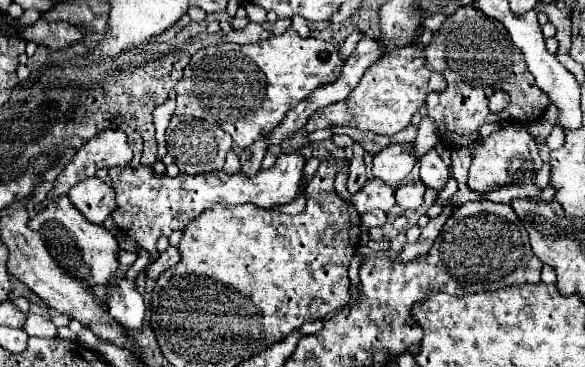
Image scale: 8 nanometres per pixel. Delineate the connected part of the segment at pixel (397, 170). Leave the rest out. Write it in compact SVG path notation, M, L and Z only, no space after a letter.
M396 143L384 147L372 161L372 175L382 179L390 187L398 187L402 179L406 179L416 163L412 155L412 143Z

